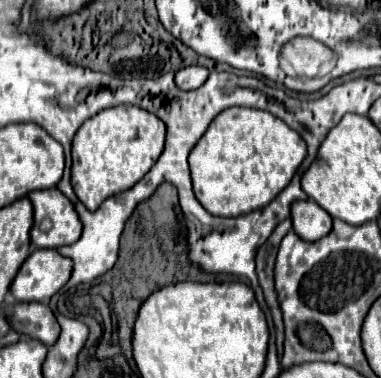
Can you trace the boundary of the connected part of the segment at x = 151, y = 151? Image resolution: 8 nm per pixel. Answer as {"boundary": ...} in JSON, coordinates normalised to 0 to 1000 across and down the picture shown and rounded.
{"boundary":[[[315,275],[257,296],[210,333],[189,370],[189,492],[210,534],[252,556],[283,519],[304,519],[394,455],[430,397],[436,328],[415,307],[346,275]]]}

